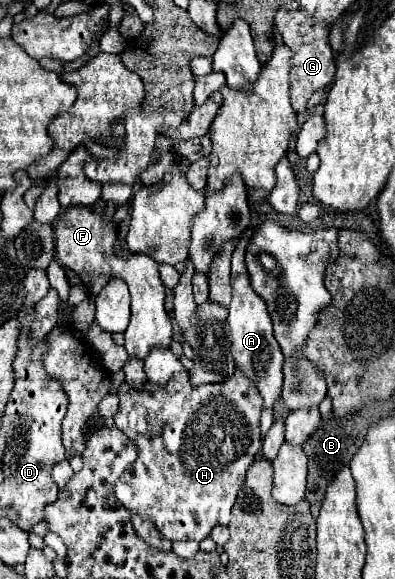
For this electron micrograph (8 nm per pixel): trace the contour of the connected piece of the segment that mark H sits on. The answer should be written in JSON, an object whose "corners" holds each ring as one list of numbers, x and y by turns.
{"corners":[[237,368,235,374,225,380,225,382,219,382,219,384,201,384,197,388,191,386,187,374,175,374,165,386,157,386,157,384,151,384,151,382,145,382,143,388,133,388,133,386,127,386,127,382,121,384,121,388,117,390,117,396,119,396,119,412,115,414,115,426,119,430,123,430,131,440,133,444,137,446,137,460,133,462,133,472,125,472,119,480,117,480,117,486,115,486,115,496,117,500,129,510,129,512,137,512,137,514,145,514,149,516,155,524,157,524,157,530,169,538,169,540,203,540,209,536,209,532,217,526,217,524,229,524,229,516,231,516,231,508,237,500,237,492,241,490,241,486,245,484,245,474,247,474,247,468,249,464,255,460,257,452,261,450,261,434,259,434,259,414,261,414,261,408,263,408,263,398,261,394,257,392,257,388,253,386,253,382,249,378,245,378,245,374]]}

